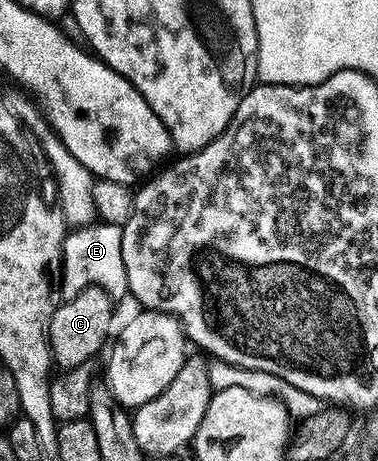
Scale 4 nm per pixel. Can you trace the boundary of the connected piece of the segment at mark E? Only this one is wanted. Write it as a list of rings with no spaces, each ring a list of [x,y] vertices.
[[[94,223],[72,230],[63,243],[63,271],[60,279],[60,298],[72,299],[88,286],[105,288],[112,300],[126,298],[129,293],[124,258],[121,257],[123,228]]]

